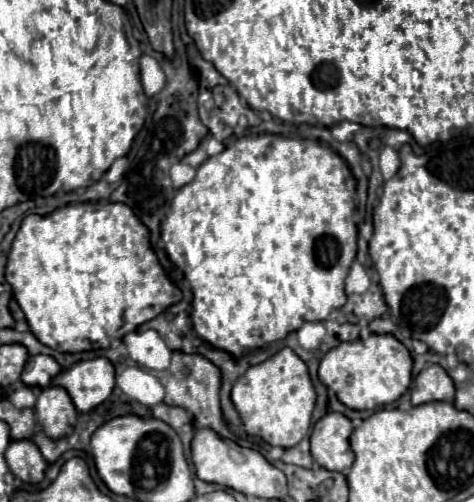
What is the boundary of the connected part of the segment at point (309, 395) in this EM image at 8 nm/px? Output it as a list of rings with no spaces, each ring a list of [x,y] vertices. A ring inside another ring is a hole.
[[[285,346],[265,362],[247,368],[247,372],[235,382],[231,400],[243,418],[243,430],[247,434],[259,436],[271,446],[291,448],[309,432],[317,394],[307,364]]]

